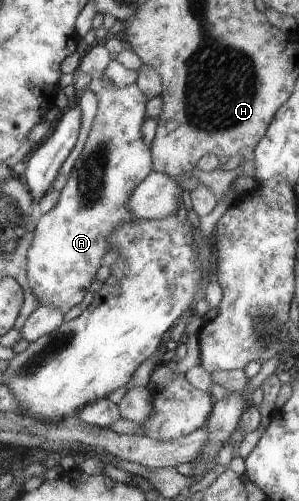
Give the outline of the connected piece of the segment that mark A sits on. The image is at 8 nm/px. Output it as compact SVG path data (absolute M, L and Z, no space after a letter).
M93 44L81 55L78 70L91 77L90 89L96 94L99 109L85 141L83 151L79 154L67 183L61 190L58 206L46 213L35 228L34 244L29 252L29 269L27 270L30 286L38 297L42 307L52 307L59 311L70 312L74 306L84 302L84 296L90 290L90 282L98 276L104 256L113 249L113 234L120 224L134 222L138 216L130 210L128 200L136 186L153 174L153 155L151 145L144 144L142 124L148 120L147 108L155 103L148 100L138 84L128 84L118 88L114 84L112 72L115 69L110 50L105 44Z

